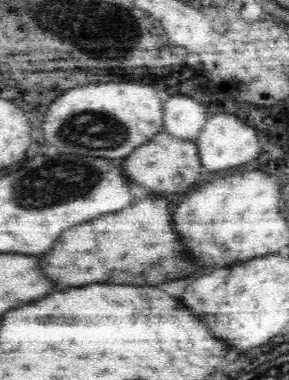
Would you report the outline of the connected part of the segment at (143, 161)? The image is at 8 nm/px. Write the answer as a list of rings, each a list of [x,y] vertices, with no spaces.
[[[162,131],[144,144],[121,161],[123,175],[128,180],[153,189],[155,193],[180,193],[197,181],[199,171],[203,168],[199,149],[193,140],[178,139]]]

